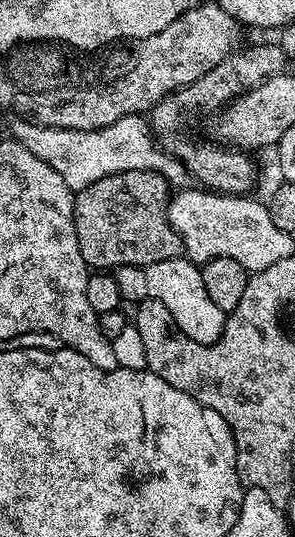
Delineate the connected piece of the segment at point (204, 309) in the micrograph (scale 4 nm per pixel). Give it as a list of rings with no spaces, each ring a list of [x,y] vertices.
[[[186,257],[157,261],[144,267],[117,267],[113,274],[121,289],[124,300],[135,299],[136,304],[149,301],[161,301],[165,309],[169,309],[171,322],[201,345],[215,343],[221,337],[225,322],[225,312],[217,309],[217,305],[205,290],[203,272]]]

